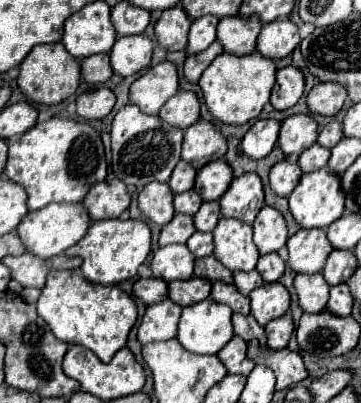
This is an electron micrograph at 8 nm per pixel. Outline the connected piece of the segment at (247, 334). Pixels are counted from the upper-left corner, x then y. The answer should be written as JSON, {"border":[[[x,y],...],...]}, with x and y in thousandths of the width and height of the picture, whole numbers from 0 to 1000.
{"border":[[[645,779],[645,814],[651,814],[651,829],[668,834],[673,844],[695,849],[695,844],[717,844],[717,854],[734,854],[734,814],[717,809],[706,799],[706,789],[690,779],[690,784],[673,784],[673,779]]]}

